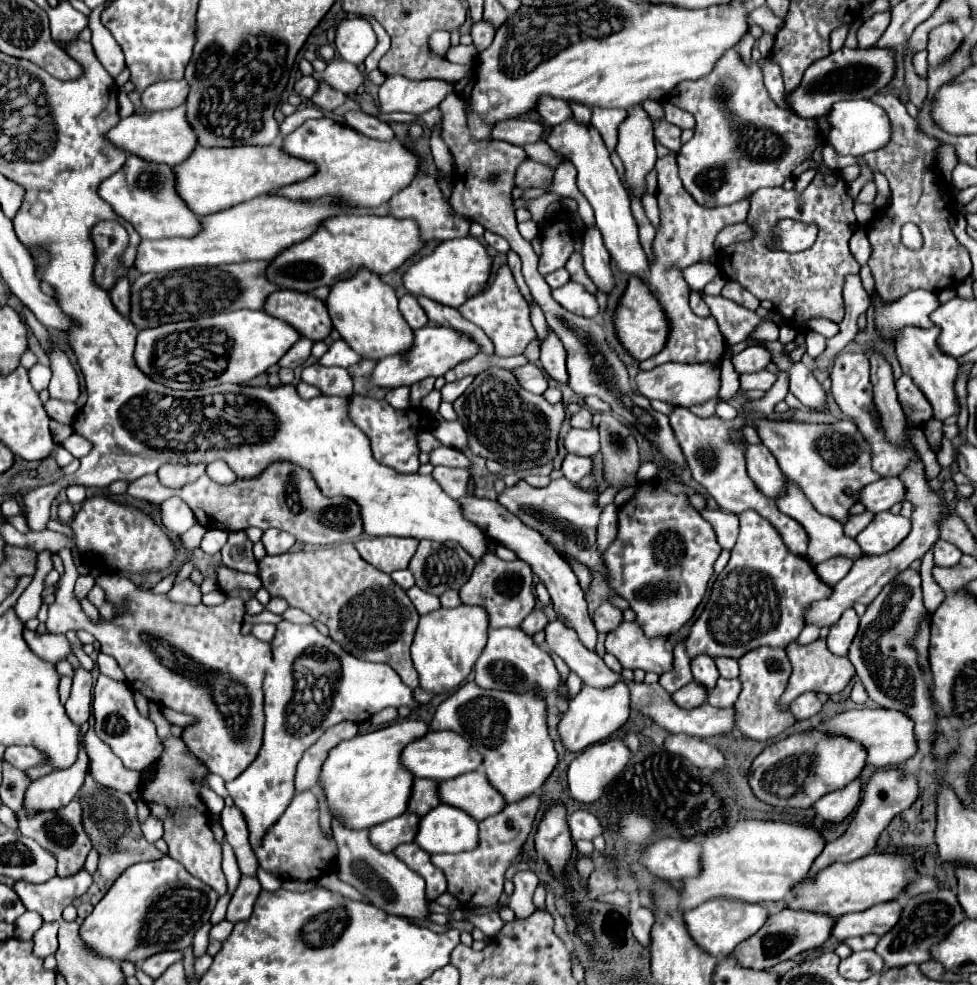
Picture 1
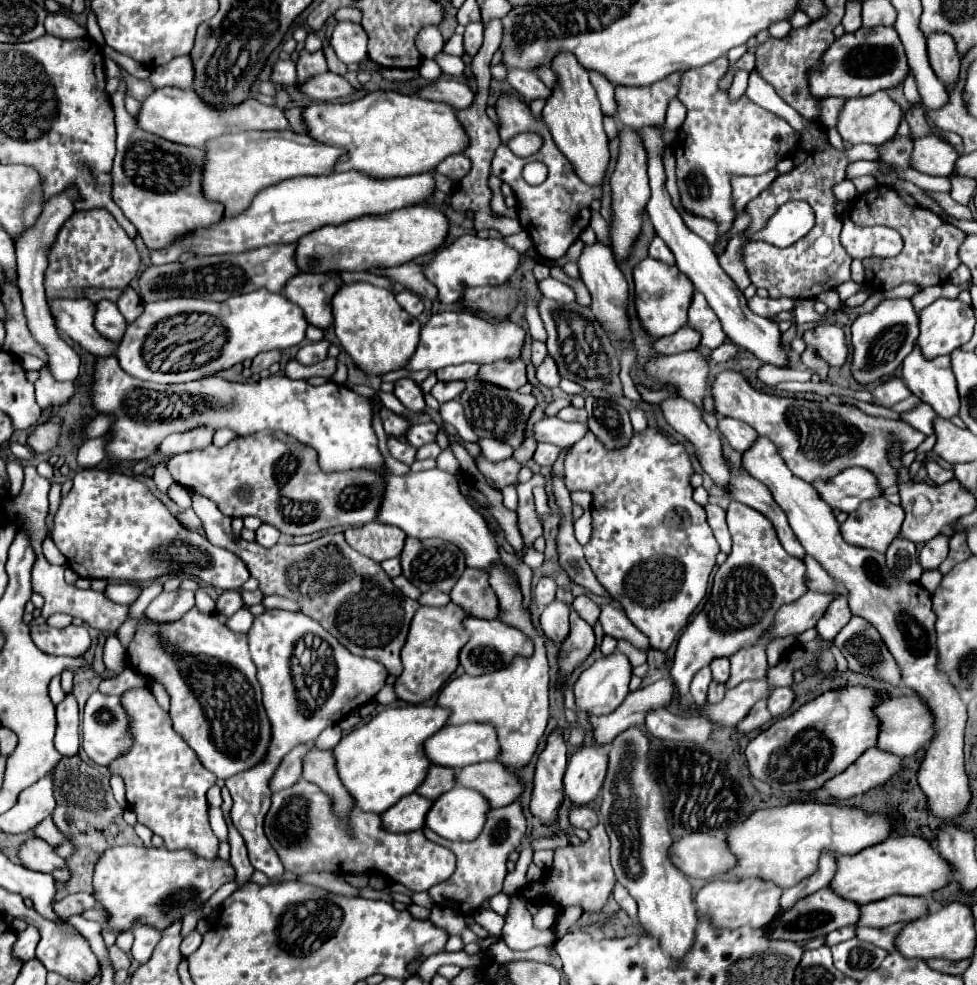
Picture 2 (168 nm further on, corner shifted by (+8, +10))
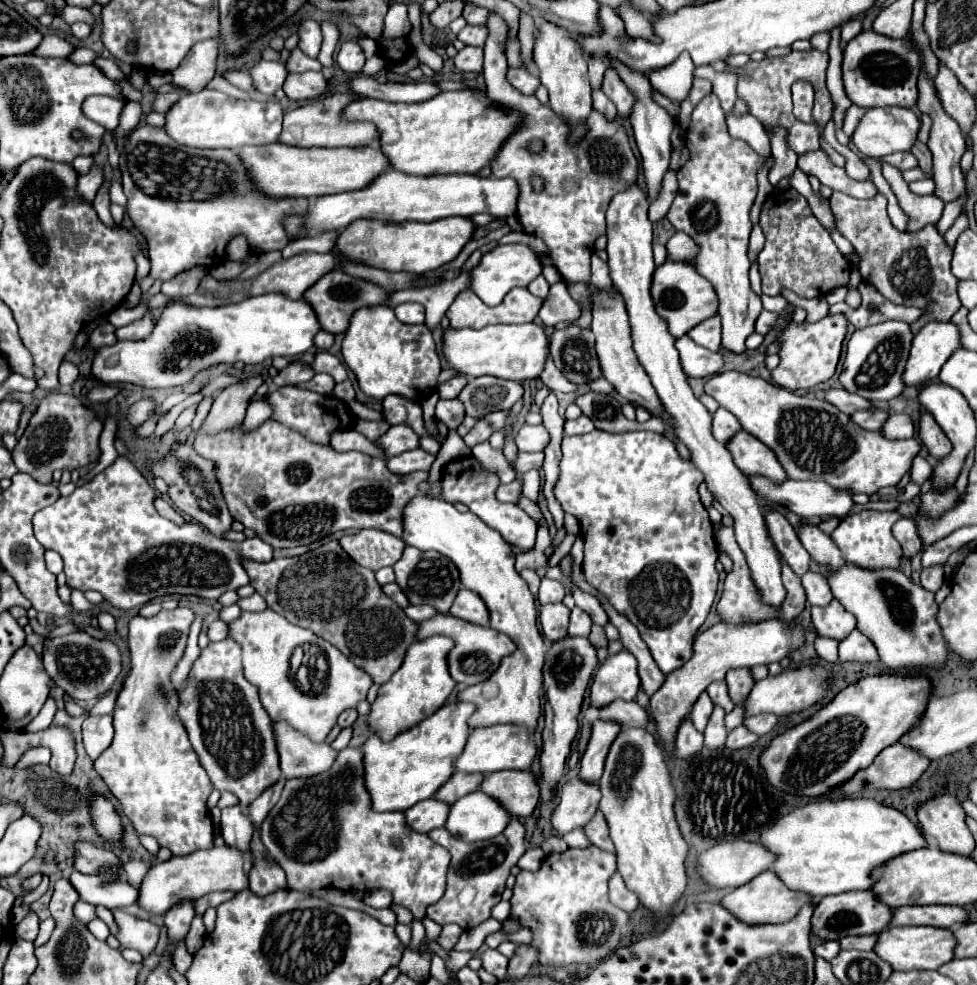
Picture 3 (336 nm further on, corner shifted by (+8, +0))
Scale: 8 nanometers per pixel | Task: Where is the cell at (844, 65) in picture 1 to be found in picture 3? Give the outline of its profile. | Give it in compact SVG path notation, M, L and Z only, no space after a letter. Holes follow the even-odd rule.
M862 31L844 49L844 87L850 101L858 107L914 107L918 99L920 53L912 41L892 39L874 31Z

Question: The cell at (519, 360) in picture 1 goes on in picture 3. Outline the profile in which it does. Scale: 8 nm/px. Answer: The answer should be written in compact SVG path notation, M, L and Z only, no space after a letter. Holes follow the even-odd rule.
M458 375L450 381L444 381L438 385L438 395L440 399L456 399L460 395L460 391L464 389L464 383L468 383L466 375Z

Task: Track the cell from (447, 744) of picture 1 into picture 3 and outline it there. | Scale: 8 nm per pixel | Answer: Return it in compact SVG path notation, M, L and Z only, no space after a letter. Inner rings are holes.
M492 725L472 729L464 753L456 759L458 771L468 773L494 773L500 769L530 769L532 761L538 755L538 747L532 739L532 733L522 725Z

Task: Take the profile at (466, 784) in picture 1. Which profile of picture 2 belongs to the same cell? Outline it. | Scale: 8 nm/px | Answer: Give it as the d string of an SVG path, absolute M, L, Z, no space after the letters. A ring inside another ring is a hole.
M498 761L474 763L456 771L456 785L476 789L486 797L490 807L504 807L518 799L522 793L522 783L512 777Z

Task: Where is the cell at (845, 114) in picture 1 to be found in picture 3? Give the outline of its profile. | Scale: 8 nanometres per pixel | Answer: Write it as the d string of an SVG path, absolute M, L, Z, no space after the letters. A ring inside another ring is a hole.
M876 107L868 109L868 113L862 117L858 129L852 135L854 145L868 157L886 157L896 151L910 151L918 137L920 119L914 111L904 107Z

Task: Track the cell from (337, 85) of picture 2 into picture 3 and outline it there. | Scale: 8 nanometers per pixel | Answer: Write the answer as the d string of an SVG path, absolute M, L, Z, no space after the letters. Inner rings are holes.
M304 71L304 73L288 73L284 83L284 93L292 101L316 99L328 91L328 83L322 73Z

